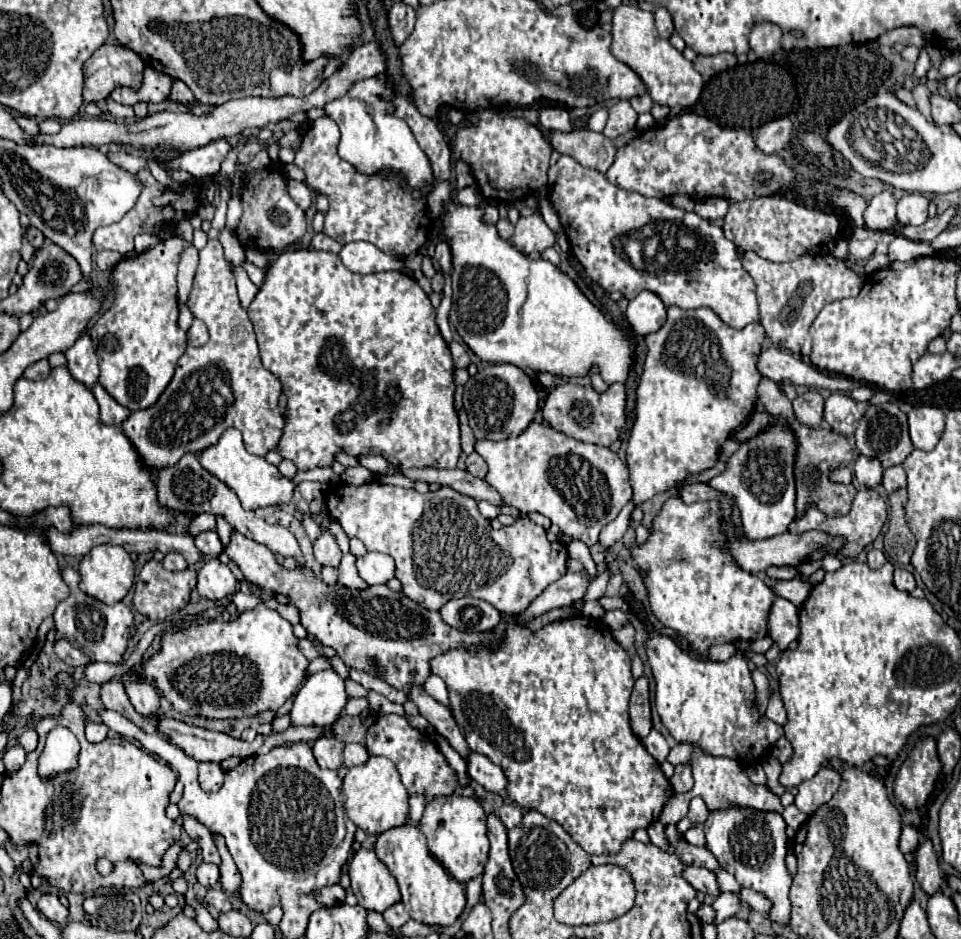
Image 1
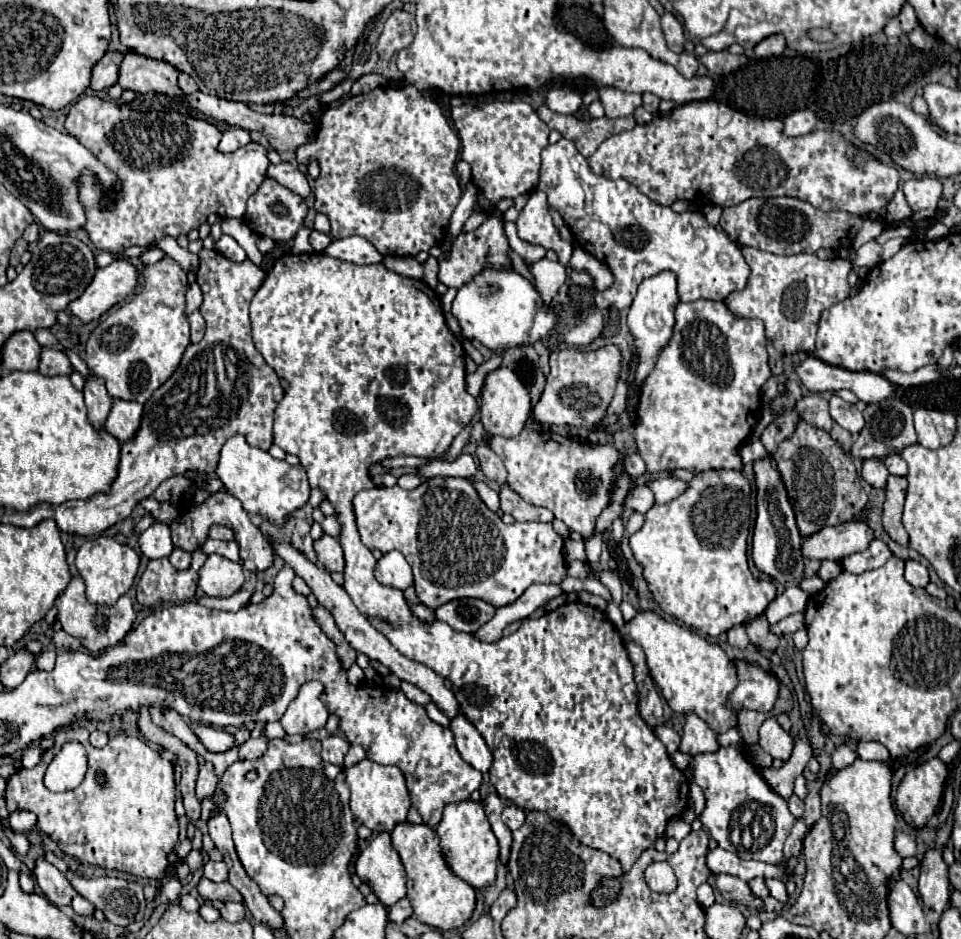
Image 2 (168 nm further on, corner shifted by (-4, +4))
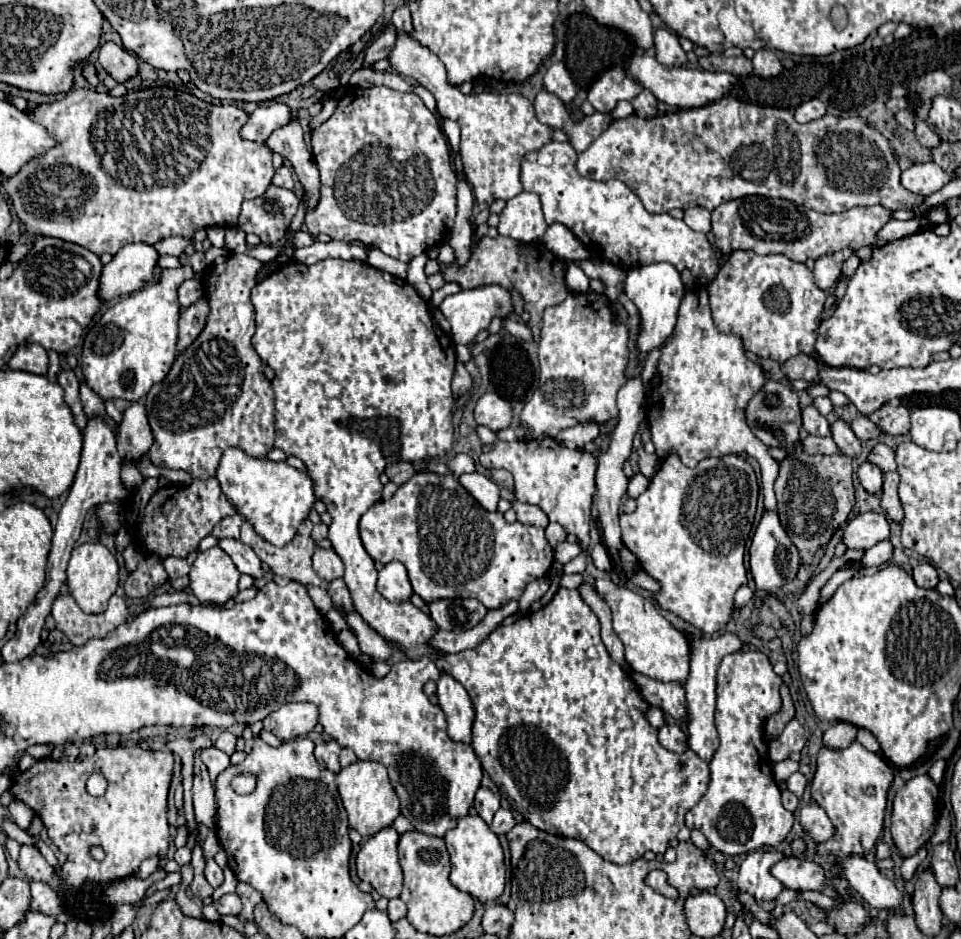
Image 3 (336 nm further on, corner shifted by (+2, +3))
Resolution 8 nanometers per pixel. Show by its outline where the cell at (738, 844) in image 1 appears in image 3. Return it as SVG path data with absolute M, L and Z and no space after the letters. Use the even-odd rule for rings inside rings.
M738 651L724 655L718 675L716 675L716 729L720 735L720 747L710 759L710 783L702 799L686 813L686 827L700 829L710 845L724 855L748 855L764 847L778 847L788 831L792 829L794 817L782 807L780 787L772 777L772 765L768 759L768 741L764 739L764 717L780 711L780 685L782 677L772 671L772 665L764 653L758 651Z

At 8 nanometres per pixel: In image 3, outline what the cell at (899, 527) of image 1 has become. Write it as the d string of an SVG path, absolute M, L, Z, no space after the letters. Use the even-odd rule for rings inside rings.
M884 473L884 489L882 489L882 497L880 497L882 511L896 523L900 523L904 519L904 511L902 511L900 499L898 499L898 481L900 481L898 473Z

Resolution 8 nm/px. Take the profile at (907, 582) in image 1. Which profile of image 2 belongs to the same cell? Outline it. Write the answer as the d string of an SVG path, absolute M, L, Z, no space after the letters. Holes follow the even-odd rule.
M906 560L906 574L904 578L916 586L916 588L926 588L928 582L930 582L930 574L928 574L928 568L916 560Z

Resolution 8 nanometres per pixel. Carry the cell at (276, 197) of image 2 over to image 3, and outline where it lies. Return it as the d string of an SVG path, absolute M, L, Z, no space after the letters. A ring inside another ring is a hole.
M270 185L264 195L242 203L238 229L258 235L264 245L280 245L298 203L300 199L292 191Z

